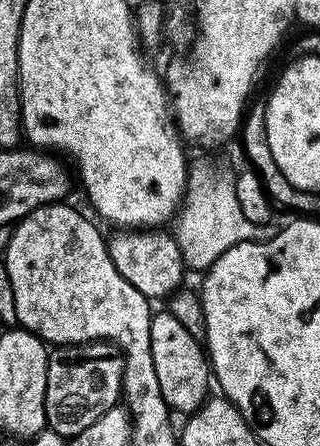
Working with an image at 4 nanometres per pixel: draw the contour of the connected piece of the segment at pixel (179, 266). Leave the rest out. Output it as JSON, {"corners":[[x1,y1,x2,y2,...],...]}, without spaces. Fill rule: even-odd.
{"corners":[[118,230,109,237,108,247,110,257,128,282,140,290,147,300,157,302,158,299,169,298,183,287,182,272,184,265,181,258,180,246,169,231,166,230]]}

